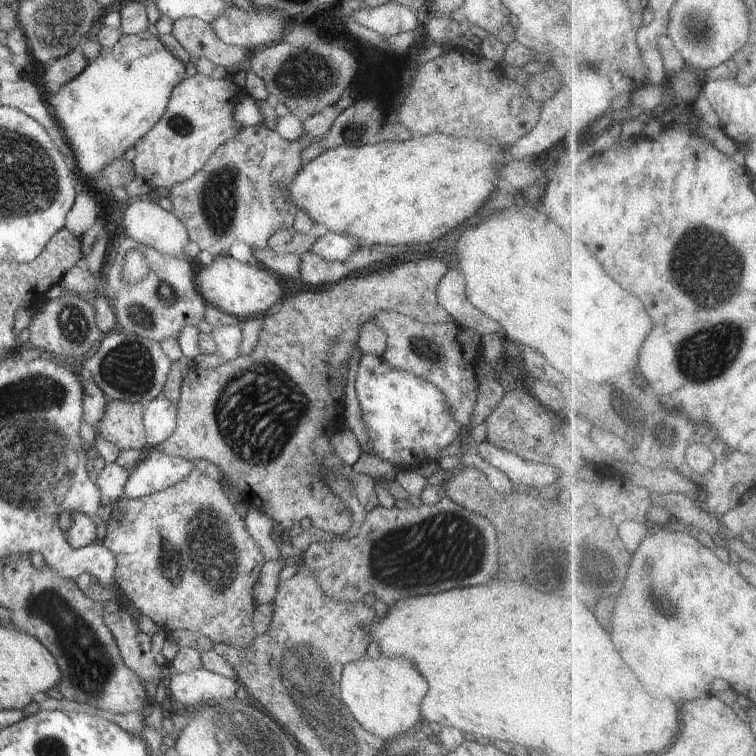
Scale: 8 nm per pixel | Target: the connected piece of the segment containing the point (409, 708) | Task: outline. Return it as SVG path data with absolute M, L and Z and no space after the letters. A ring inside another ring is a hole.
M370 657L349 661L343 665L340 677L340 698L356 722L370 734L390 742L410 730L420 720L422 698L428 692L428 682L408 658L376 659Z

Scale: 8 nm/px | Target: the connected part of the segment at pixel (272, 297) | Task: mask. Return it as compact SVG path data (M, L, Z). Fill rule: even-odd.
M220 255L213 263L204 266L194 277L197 291L207 300L207 304L220 308L240 320L273 312L284 300L282 286L272 272L262 266L242 263L230 255Z

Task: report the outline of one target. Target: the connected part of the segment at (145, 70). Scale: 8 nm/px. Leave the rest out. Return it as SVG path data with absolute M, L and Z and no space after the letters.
M146 31L137 35L123 35L116 44L102 47L97 58L89 60L88 66L74 80L60 88L51 89L48 106L61 128L65 143L72 151L80 176L85 181L93 180L114 160L124 158L126 150L134 148L156 126L156 122L166 112L172 90L185 77L184 62L164 48L159 35Z

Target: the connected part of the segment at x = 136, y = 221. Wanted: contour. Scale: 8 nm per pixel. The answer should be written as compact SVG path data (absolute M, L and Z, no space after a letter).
M141 198L129 201L122 217L122 225L125 234L137 243L154 248L166 256L190 260L186 255L186 244L189 241L186 227L176 218L175 214L166 212L159 204L150 200L141 200Z

